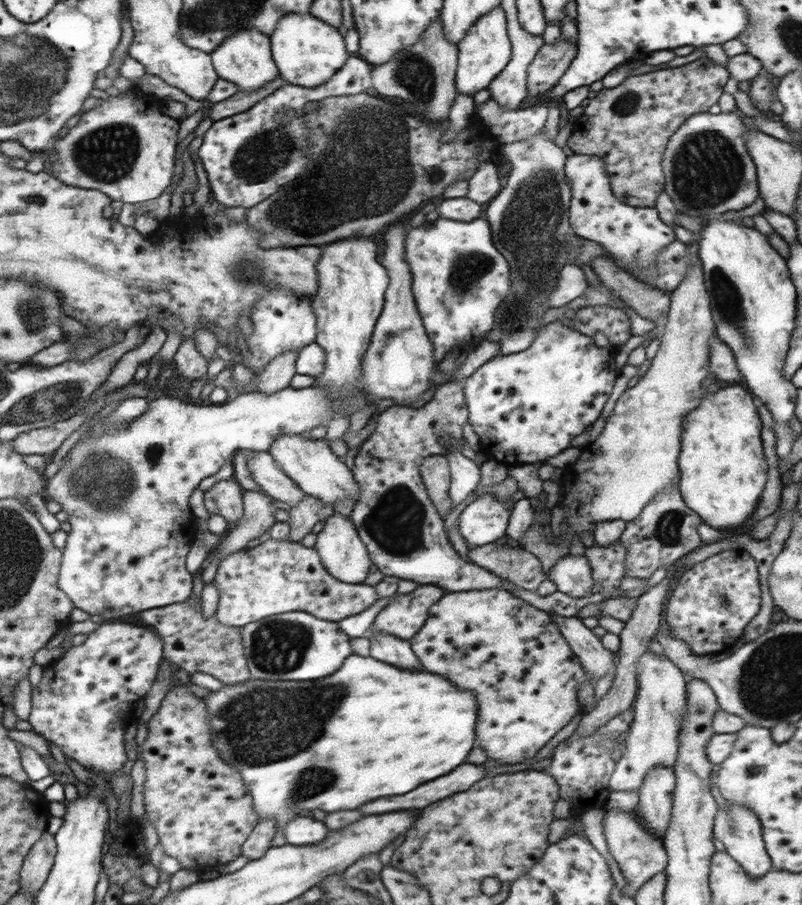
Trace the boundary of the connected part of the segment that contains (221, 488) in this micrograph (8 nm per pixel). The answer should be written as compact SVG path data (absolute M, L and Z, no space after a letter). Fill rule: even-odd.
M234 477L220 480L204 492L204 506L210 515L223 517L232 526L238 523L244 512L245 491Z

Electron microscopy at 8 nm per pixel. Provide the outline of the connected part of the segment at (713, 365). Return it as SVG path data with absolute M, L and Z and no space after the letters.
M718 336L710 338L710 371L716 375L718 380L726 381L728 384L740 384L743 377L739 372L736 359L724 342Z

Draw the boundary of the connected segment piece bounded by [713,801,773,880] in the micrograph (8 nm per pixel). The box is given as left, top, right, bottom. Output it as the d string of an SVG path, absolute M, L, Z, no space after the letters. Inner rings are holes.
M726 801L729 810L724 810L718 806L716 818L714 818L713 836L724 844L726 853L752 878L762 878L765 874L772 871L772 864L767 854L764 836L762 834L762 824L760 818L750 810L740 804Z

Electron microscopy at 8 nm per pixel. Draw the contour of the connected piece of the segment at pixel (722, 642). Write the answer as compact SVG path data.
M744 549L722 550L680 572L665 602L663 623L670 636L686 642L694 654L728 650L743 636L746 625L760 610L760 583L754 558Z

